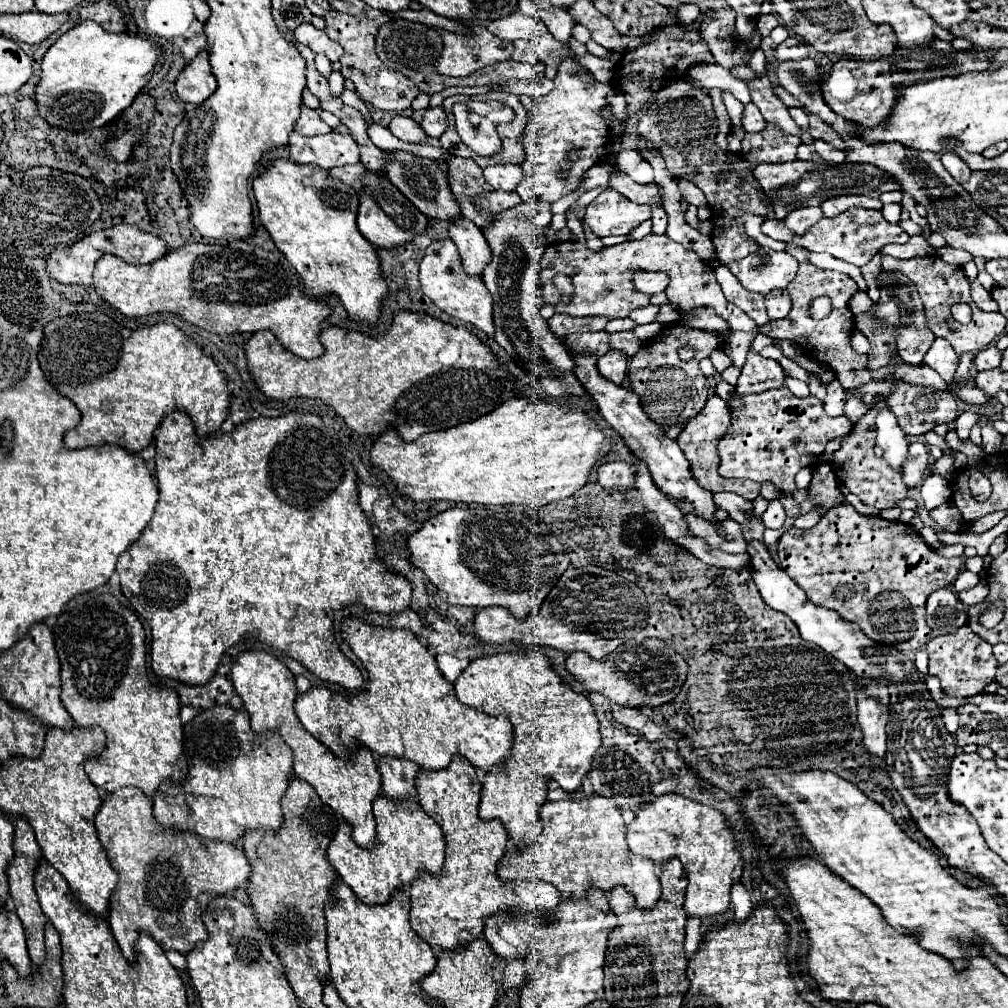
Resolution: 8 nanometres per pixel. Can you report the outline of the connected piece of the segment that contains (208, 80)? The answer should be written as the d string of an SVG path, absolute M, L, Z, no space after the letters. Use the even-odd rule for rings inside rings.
M200 52L186 68L180 72L176 80L176 94L182 102L202 104L216 90L216 78L212 74L208 52Z

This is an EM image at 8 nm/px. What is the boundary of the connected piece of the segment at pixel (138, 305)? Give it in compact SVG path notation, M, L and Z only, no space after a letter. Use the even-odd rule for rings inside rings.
M272 242L262 256L228 246L188 244L146 266L130 266L118 256L106 254L96 262L94 288L102 300L130 318L172 312L220 336L270 330L288 352L304 360L324 352L318 334L330 308L304 294L300 276Z

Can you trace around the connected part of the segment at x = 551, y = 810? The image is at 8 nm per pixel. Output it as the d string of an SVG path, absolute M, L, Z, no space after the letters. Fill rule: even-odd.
M549 782L546 804L540 807L540 815L543 829L536 838L536 842L526 850L526 852L514 852L506 854L498 862L498 876L504 882L516 882L516 880L544 880L556 886L562 894L564 900L580 900L586 896L590 888L598 888L602 892L612 892L616 886L624 886L636 900L636 908L640 910L652 910L660 898L660 880L656 874L656 866L646 860L638 858L630 852L626 844L626 826L620 814L620 808L604 798L604 796L570 796L565 791L560 790L557 782Z

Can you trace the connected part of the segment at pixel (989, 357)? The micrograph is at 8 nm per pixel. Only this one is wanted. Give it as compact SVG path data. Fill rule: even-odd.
M990 346L990 348L976 354L974 365L978 371L990 370L999 367L1001 360L1002 352L996 346Z

